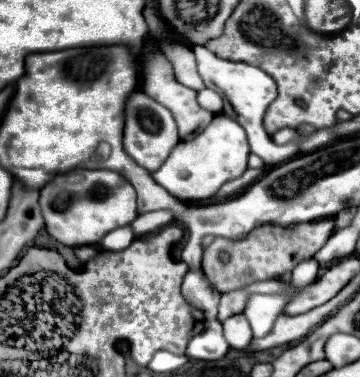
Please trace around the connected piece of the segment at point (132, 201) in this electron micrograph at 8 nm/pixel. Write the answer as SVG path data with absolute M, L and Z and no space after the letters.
M73 170L65 176L55 176L53 182L49 182L43 190L41 190L41 212L45 218L45 226L47 232L59 240L65 246L77 248L77 246L93 246L99 244L99 240L109 234L115 228L127 226L137 218L137 196L135 196L135 188L133 184L129 184L127 178L123 178L121 174L113 172L113 170Z

